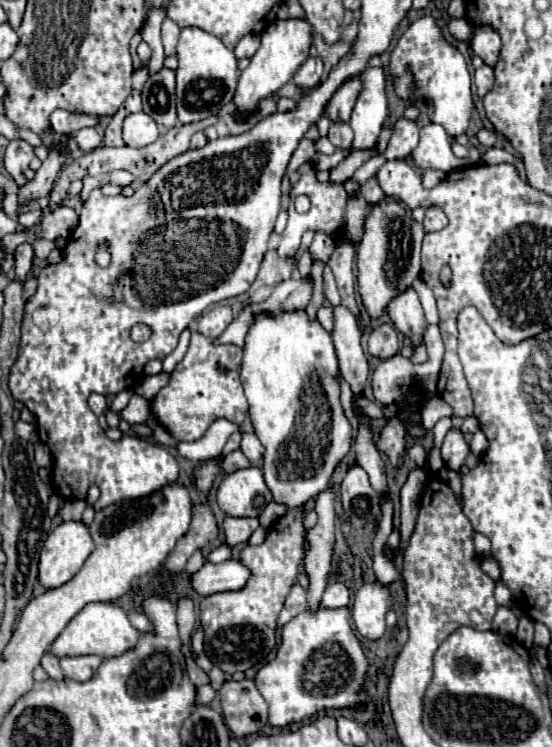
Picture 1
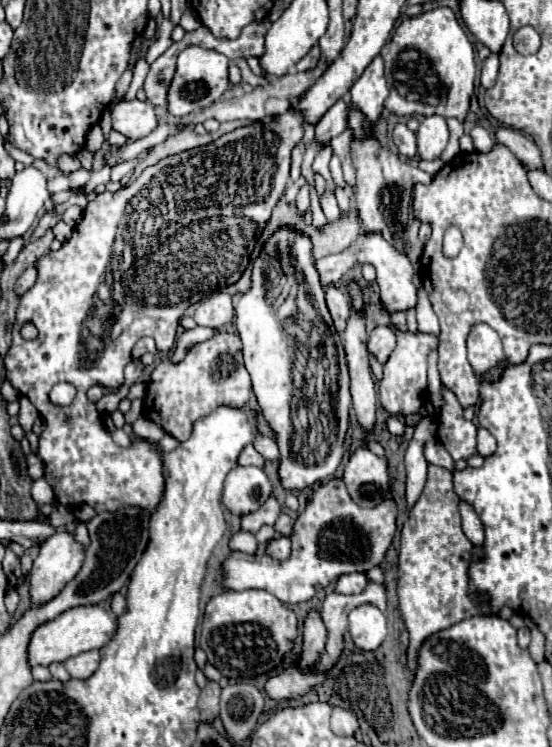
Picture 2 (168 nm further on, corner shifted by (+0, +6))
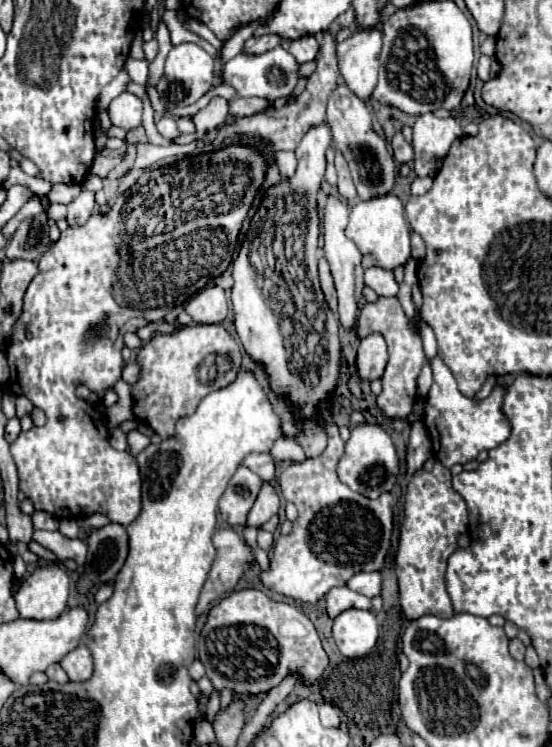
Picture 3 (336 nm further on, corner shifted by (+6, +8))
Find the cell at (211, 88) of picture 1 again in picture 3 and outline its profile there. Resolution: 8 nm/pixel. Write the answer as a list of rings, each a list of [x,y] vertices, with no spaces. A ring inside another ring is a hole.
[[[184,42],[184,44],[172,46],[172,50],[170,50],[170,54],[166,58],[164,78],[160,78],[158,84],[156,84],[156,90],[160,94],[160,100],[162,100],[164,108],[190,106],[200,96],[204,96],[210,90],[210,86],[214,84],[212,68],[214,68],[214,58],[206,50],[202,50],[198,44]]]

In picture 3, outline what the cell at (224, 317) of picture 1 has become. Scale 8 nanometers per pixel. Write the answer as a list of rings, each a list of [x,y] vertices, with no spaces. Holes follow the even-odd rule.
[[[206,286],[188,300],[186,312],[196,324],[220,324],[228,314],[228,300],[220,286]]]

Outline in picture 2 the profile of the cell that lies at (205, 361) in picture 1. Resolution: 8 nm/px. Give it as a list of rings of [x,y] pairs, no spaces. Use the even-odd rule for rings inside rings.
[[[222,332],[212,340],[192,346],[180,364],[174,364],[172,368],[160,368],[158,364],[154,368],[146,388],[142,416],[160,422],[168,434],[178,442],[184,442],[190,438],[196,420],[206,418],[220,406],[240,410],[248,404],[250,394],[250,376],[242,366],[242,342],[236,334]]]

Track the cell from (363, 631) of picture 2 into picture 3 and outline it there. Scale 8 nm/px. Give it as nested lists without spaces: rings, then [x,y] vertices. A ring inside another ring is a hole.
[[[352,608],[334,618],[332,636],[346,658],[362,658],[378,640],[378,622],[372,612]]]

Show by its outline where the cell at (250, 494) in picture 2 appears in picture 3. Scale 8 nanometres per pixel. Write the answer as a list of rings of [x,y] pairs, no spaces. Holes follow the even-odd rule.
[[[238,466],[236,474],[228,482],[226,492],[218,502],[220,516],[230,526],[246,526],[246,516],[254,506],[254,500],[260,492],[262,482],[264,480],[260,480],[260,476],[256,476],[250,468]]]

